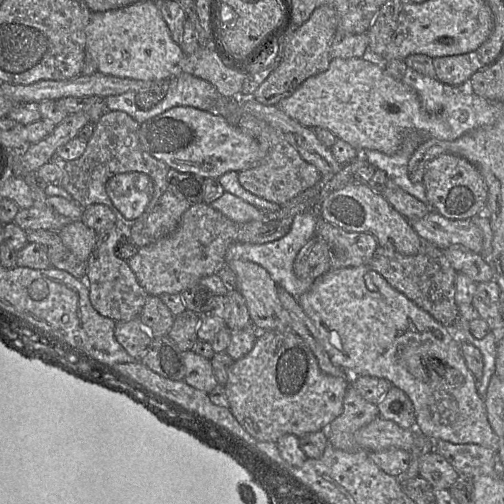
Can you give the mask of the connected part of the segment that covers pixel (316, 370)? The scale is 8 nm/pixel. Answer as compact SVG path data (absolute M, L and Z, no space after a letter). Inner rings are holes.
M265 330L258 331L258 337L252 350L243 358L235 360L229 369L226 392L228 395L229 408L242 427L257 441L277 442L283 435L294 434L299 439L307 434L326 431L328 425L343 412L343 402L347 389L350 385L350 379L346 376L332 376L323 372L318 361L311 351L308 344L292 330Z

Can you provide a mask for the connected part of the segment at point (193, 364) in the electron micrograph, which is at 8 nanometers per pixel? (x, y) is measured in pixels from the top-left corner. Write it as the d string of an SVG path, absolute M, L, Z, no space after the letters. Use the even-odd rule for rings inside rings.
M190 350L184 352L186 375L184 381L209 393L218 385L211 360Z

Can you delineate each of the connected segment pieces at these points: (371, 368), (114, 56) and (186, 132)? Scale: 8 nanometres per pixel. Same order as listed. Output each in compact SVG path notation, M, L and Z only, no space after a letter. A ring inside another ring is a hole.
M369 266L347 267L337 270L329 270L327 273L319 276L313 281L310 289L298 297L298 302L304 312L313 321L318 330L319 337L324 345L333 364L345 370L350 377L372 376L383 378L401 389L411 400L416 417L416 431L434 441L445 440L453 444L478 444L498 451L498 437L493 431L487 416L487 410L484 399L478 394L474 375L468 369L465 358L461 351L461 341L452 330L446 328L436 321L428 312L419 308L415 303L409 300L404 294L391 287L388 282Z
M138 1L128 6L94 12L85 28L86 50L97 61L98 71L111 76L143 81L164 82L177 71L184 53L171 37L159 4Z
M175 106L139 124L142 148L169 168L203 178L216 178L229 171L256 166L264 157L262 146L253 137L215 111Z

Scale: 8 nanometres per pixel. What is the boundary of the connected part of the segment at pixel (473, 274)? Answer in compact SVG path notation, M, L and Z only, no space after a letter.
M451 246L443 250L443 253L457 273L466 274L475 283L494 280L493 267L482 254L461 246Z

